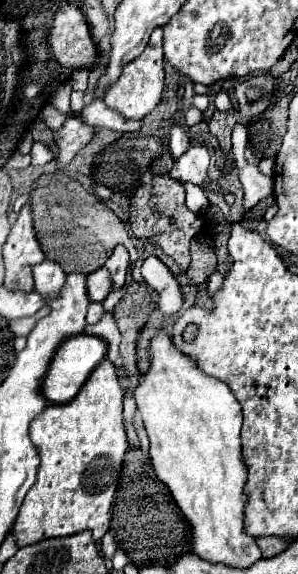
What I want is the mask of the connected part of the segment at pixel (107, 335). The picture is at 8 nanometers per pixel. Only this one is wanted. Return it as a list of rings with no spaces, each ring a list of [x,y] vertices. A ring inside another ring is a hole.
[[[103,313],[101,321],[95,323],[95,325],[85,325],[85,333],[97,335],[97,337],[101,337],[103,341],[107,341],[107,345],[109,345],[107,357],[109,357],[115,365],[121,365],[121,359],[119,359],[121,333],[119,333],[119,329],[117,329],[117,325],[115,325],[111,313]]]

